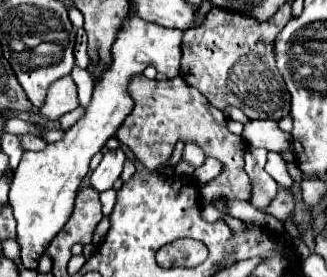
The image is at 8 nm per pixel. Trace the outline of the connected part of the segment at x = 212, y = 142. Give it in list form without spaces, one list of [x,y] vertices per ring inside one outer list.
[[[144,75],[136,77],[130,83],[130,95],[136,103],[134,111],[126,117],[124,125],[118,129],[116,135],[124,147],[132,149],[140,163],[144,163],[150,171],[166,167],[178,139],[194,141],[202,147],[206,157],[214,157],[224,165],[220,177],[202,185],[204,203],[210,203],[210,199],[216,195],[226,195],[230,199],[240,201],[252,197],[252,183],[244,171],[246,143],[242,141],[242,137],[232,135],[226,129],[226,117],[220,109],[208,105],[204,95],[200,95],[194,87],[188,87],[186,81],[182,81],[182,77],[174,77],[168,81],[148,81]]]

